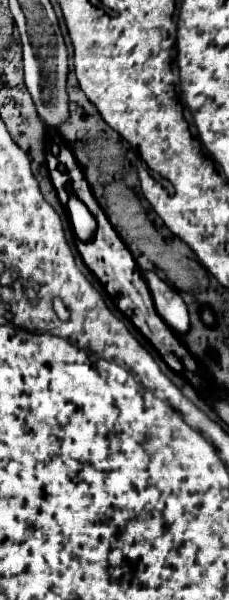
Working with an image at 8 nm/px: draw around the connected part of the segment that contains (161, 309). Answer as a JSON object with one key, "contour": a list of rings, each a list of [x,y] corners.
{"contour":[[[143,270],[141,274],[149,286],[149,292],[153,294],[153,304],[157,314],[165,320],[169,328],[173,328],[179,334],[185,334],[189,330],[189,314],[179,292],[171,284],[163,282],[151,270]]]}

